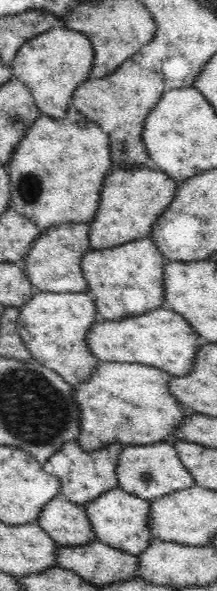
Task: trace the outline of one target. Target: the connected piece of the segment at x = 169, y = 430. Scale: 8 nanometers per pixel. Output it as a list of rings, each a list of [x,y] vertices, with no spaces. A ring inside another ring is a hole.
[[[100,361],[91,375],[73,386],[74,400],[78,403],[81,414],[81,429],[75,440],[86,451],[101,449],[108,443],[120,443],[125,446],[145,445],[169,442],[175,438],[173,432],[183,423],[190,411],[186,410],[168,390],[171,374],[140,363],[113,363]]]

